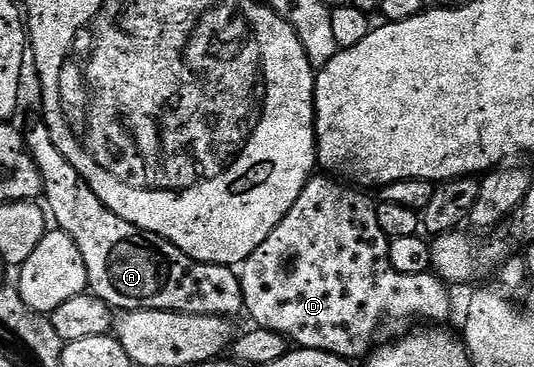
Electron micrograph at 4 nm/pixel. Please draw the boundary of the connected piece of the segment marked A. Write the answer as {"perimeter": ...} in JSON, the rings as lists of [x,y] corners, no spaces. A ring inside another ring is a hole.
{"perimeter":[[[45,123],[25,130],[26,149],[42,176],[45,208],[59,230],[67,233],[84,255],[88,289],[111,310],[174,309],[178,313],[207,313],[234,319],[243,312],[242,282],[229,265],[194,261],[163,237],[151,239],[132,223],[117,217],[88,187],[86,180],[60,155]]]}

